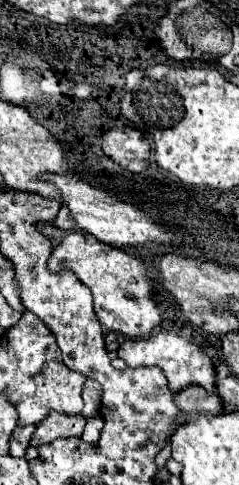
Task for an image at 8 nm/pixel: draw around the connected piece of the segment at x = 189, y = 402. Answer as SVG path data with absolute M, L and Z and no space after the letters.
M184 388L184 392L174 394L174 404L182 412L208 412L218 414L222 400L218 394L208 394L204 388Z

